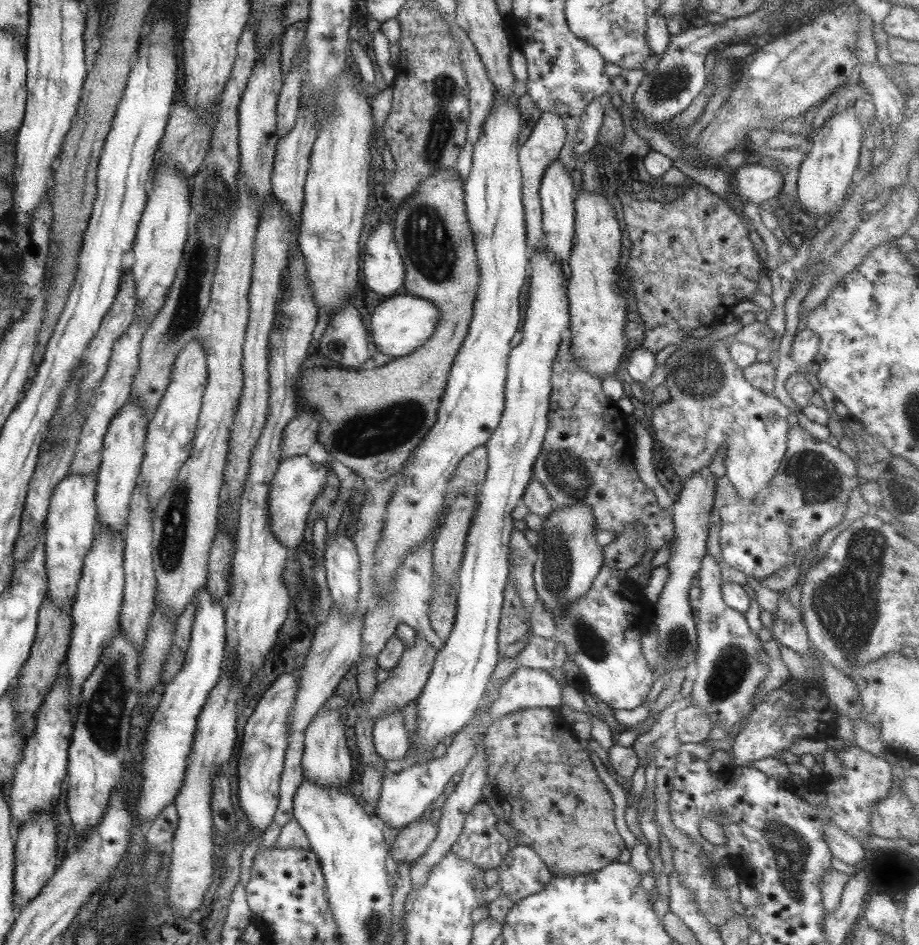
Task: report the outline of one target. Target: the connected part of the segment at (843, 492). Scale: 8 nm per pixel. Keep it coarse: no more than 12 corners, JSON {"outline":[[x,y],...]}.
{"outline":[[792,420],[766,493],[716,506],[729,568],[805,566],[857,468]]}

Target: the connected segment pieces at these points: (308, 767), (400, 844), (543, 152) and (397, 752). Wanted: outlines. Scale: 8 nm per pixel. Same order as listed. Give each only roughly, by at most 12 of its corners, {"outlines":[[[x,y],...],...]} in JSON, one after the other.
{"outlines":[[[337,710],[304,730],[302,778],[326,788],[351,781]],[[420,817],[396,832],[389,856],[412,863],[425,853],[437,824]],[[542,112],[518,148],[527,250],[541,245],[538,188],[558,161],[565,126]],[[400,710],[372,726],[375,752],[397,760],[409,750]]]}

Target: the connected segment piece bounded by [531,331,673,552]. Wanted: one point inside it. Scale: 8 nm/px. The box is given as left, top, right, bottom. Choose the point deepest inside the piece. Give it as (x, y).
(586, 456)

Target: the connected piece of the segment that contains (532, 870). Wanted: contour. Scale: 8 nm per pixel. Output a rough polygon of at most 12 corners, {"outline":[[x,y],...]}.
{"outline":[[528,846],[496,866],[498,897],[511,904],[553,876]]}

